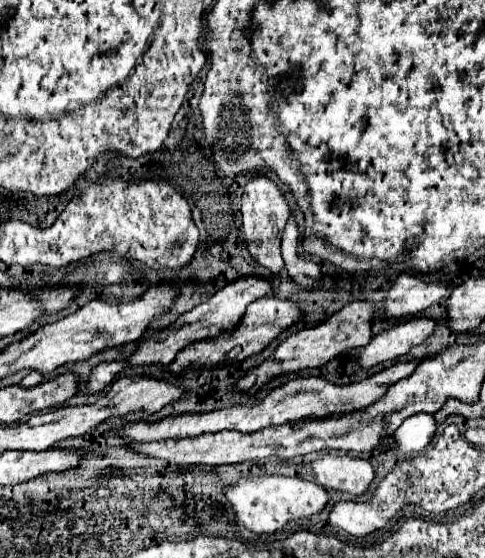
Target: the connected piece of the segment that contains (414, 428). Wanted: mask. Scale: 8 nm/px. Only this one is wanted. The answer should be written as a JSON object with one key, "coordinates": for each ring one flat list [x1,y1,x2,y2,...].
{"coordinates":[[417,413,409,417,393,435,395,437,395,447,393,447,395,455,407,457,411,453,421,453,435,437,435,429,437,429,437,423,433,415]]}

